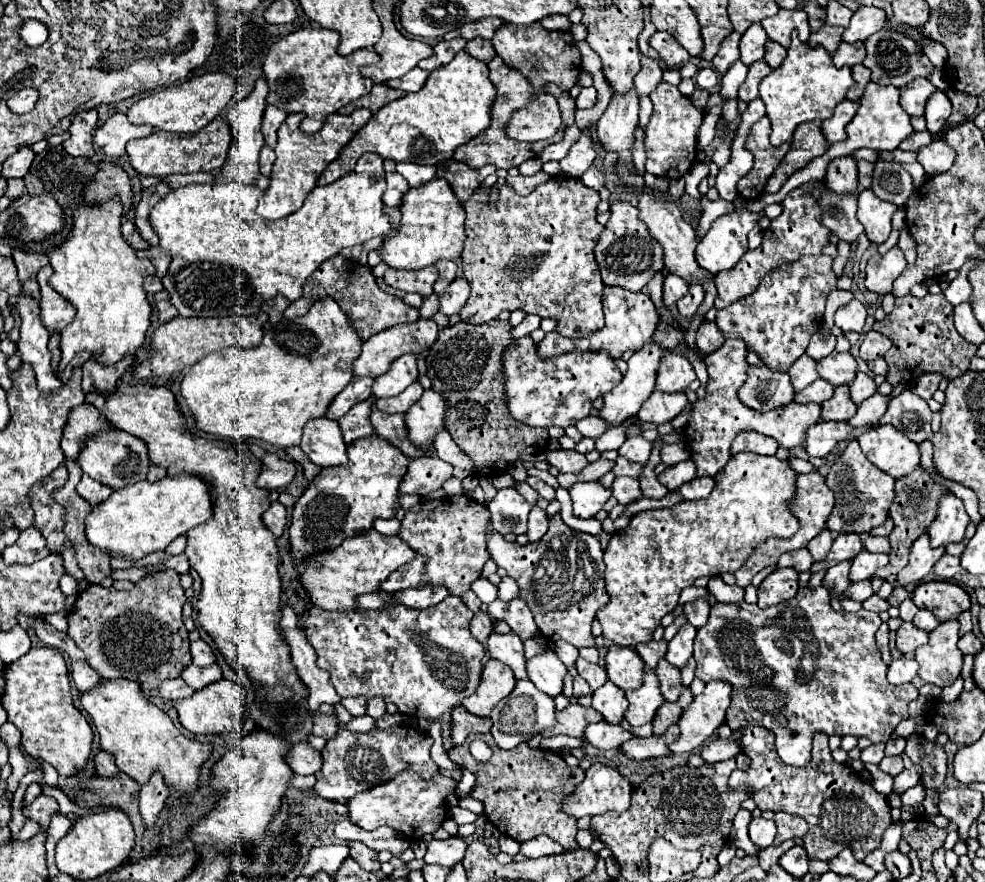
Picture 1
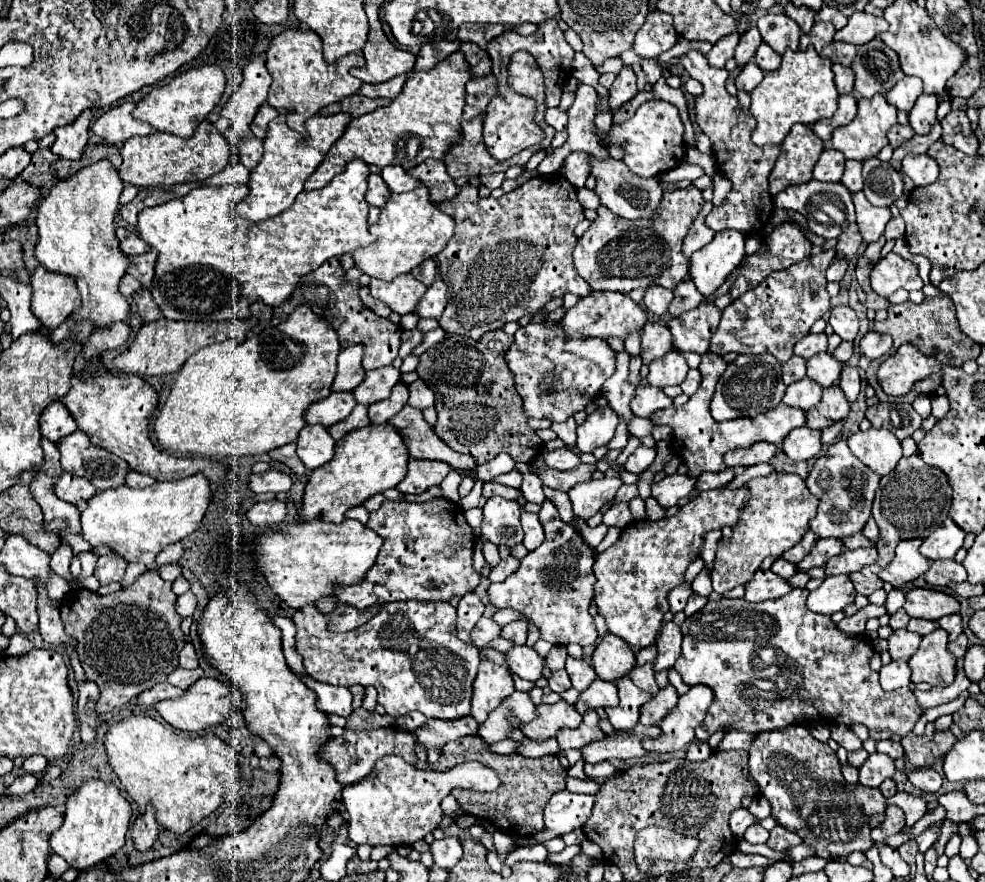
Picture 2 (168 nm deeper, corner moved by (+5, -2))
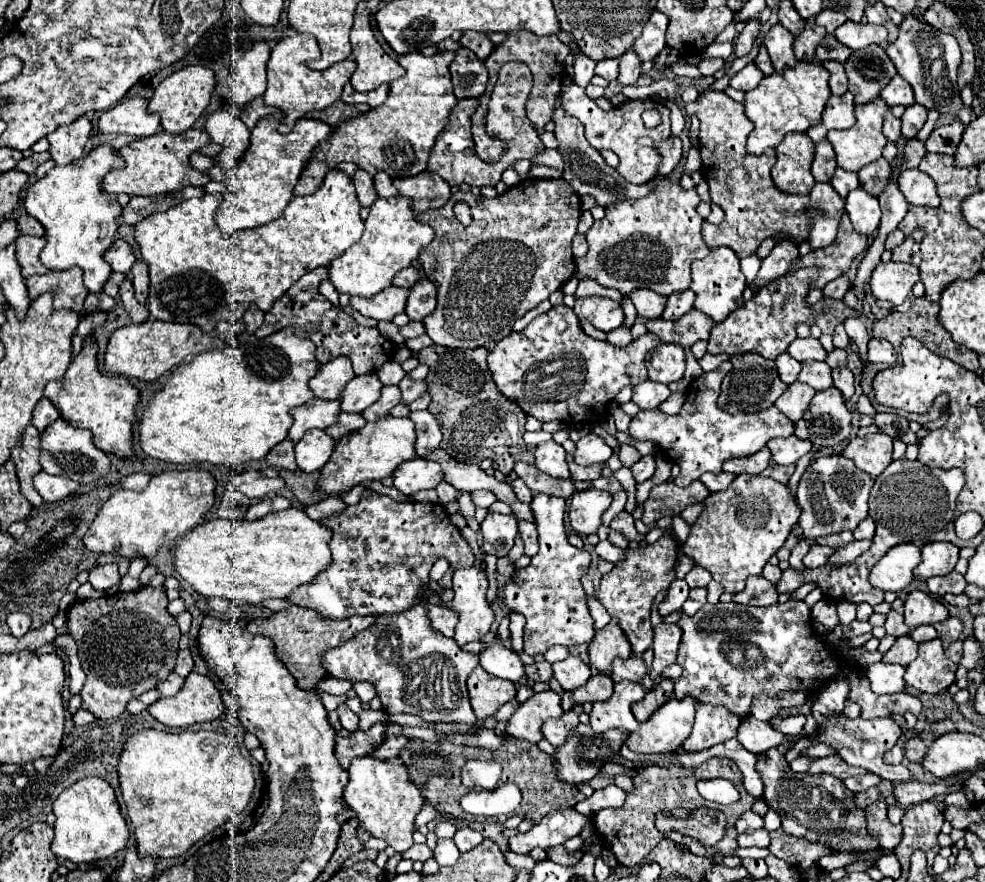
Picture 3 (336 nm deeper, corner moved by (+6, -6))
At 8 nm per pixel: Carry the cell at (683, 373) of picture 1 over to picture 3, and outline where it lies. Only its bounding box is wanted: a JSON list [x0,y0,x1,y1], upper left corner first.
[647,343,685,385]

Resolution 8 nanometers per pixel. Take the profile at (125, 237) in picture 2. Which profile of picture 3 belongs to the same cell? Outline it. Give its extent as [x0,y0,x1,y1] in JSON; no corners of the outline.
[105,239,135,275]

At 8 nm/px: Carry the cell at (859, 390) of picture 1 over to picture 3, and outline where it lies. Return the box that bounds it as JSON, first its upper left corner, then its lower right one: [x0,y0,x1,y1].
[831,367,855,399]

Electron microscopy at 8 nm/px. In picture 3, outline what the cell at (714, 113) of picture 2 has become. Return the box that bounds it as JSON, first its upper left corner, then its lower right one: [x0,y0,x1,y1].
[685,91,809,259]

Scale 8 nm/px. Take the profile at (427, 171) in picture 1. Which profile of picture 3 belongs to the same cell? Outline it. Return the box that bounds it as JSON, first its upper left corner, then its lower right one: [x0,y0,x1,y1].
[373,171,397,197]

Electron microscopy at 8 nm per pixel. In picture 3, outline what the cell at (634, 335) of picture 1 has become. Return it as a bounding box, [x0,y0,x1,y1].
[573,297,625,333]

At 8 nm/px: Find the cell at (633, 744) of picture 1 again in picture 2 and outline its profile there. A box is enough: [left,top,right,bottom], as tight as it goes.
[582,723,660,763]

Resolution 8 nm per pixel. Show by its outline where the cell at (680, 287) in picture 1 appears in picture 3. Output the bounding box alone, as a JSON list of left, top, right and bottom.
[629,289,667,319]

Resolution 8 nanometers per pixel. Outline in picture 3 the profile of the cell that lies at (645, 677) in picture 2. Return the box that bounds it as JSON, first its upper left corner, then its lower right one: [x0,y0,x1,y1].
[611,655,647,683]

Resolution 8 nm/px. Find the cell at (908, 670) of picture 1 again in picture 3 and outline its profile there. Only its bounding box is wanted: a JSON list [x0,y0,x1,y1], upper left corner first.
[865,661,905,695]

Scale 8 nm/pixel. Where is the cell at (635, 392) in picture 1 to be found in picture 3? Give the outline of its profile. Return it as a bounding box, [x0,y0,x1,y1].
[573,433,613,465]

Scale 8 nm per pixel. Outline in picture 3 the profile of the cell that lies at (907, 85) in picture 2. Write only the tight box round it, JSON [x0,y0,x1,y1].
[881,75,915,107]

